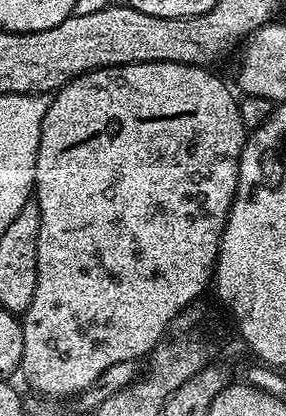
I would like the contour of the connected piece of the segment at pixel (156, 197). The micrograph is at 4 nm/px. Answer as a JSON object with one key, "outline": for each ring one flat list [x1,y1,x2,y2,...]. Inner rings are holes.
{"outline":[[177,62,122,64,116,68,98,68,95,72,78,76,50,97,37,150,33,193,33,199,41,210,41,230,37,238,37,290,33,290,33,302,21,316,21,372,27,375,28,382,41,395,51,400,75,396,86,388,94,389,109,366,117,366,117,362,126,360,138,361,139,356,146,357,166,335,177,316,192,307,198,301,195,299,206,290,207,284,209,288,212,283,215,260,219,257,219,243,239,185,239,159,249,129,241,122,236,93,231,93,226,82,211,72,214,71,207,66]]}

